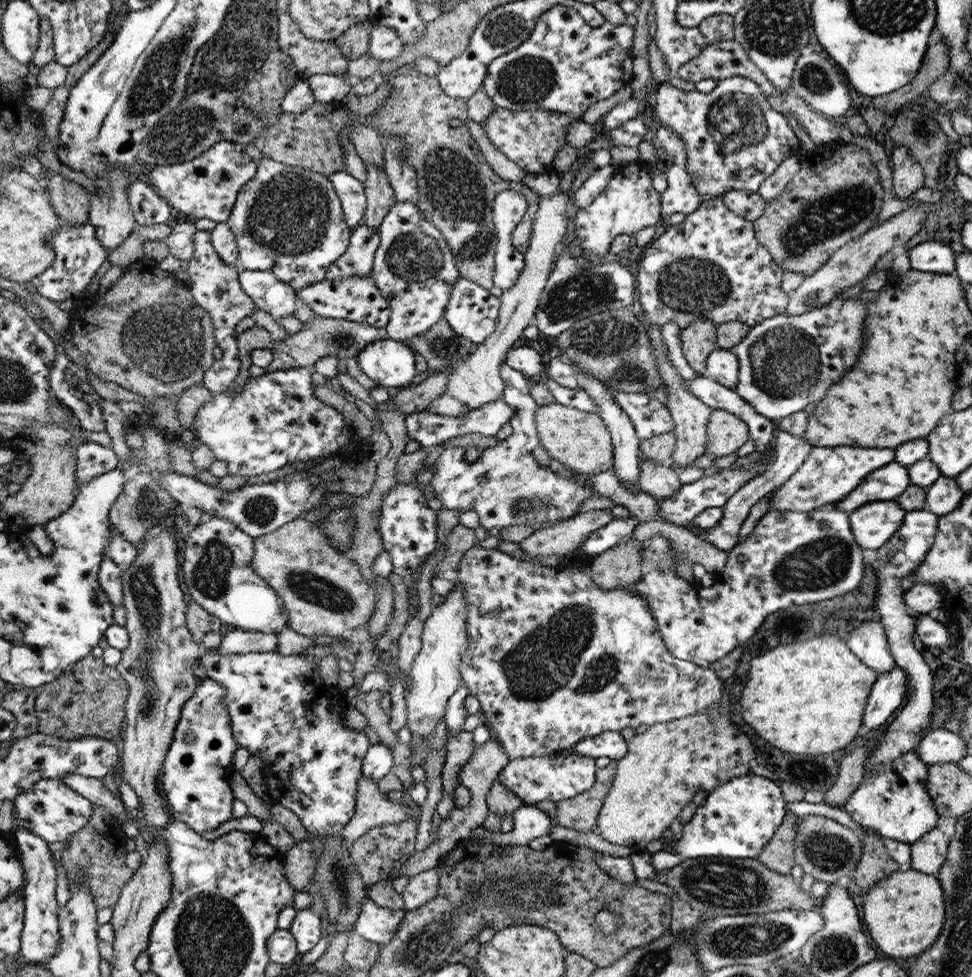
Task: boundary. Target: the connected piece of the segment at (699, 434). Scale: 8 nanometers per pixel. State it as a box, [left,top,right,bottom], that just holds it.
[646,321,713,466]

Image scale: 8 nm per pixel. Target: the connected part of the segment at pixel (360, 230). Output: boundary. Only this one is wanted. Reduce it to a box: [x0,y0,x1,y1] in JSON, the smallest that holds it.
[326,224,380,281]

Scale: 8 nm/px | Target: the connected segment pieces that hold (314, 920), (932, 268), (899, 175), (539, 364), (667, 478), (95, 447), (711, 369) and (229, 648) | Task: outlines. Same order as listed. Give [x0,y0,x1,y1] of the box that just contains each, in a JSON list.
[[289,908,322,954],[908,239,956,275],[891,145,924,200],[505,343,548,381],[639,454,683,499],[75,441,118,483],[704,348,739,389],[218,629,278,655]]

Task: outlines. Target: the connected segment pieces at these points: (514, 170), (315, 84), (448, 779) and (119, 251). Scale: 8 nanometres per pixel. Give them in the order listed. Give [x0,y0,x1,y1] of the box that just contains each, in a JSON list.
[[462,118,526,183],[307,74,355,103],[442,730,476,802],[108,224,174,269]]

